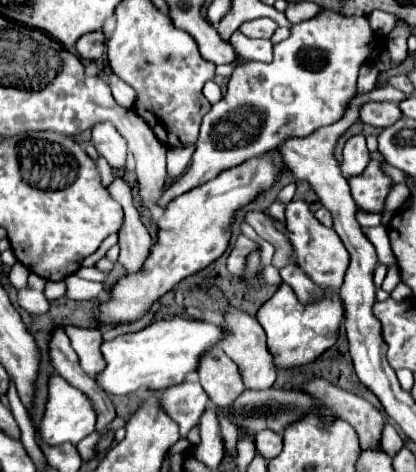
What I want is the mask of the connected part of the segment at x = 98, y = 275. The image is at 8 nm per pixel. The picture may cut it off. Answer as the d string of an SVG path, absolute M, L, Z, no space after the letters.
M80 267L75 274L83 279L103 282L107 277L108 272L103 273L94 267Z

